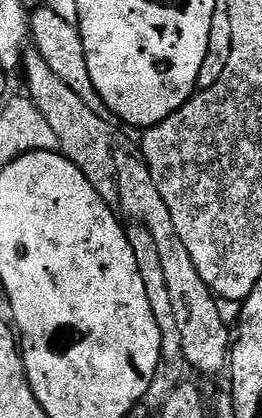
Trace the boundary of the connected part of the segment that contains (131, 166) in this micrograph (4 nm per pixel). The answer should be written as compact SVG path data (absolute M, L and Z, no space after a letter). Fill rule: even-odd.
M33 48L27 49L22 55L21 73L26 73L25 93L29 99L34 102L36 108L40 110L41 115L48 120L48 125L56 132L59 141L59 151L84 176L88 176L88 184L100 192L100 196L114 209L114 213L123 219L129 220L134 224L146 226L152 232L152 238L156 240L156 248L160 248L160 264L164 267L164 280L168 284L168 293L172 299L172 309L176 315L176 325L180 328L180 340L182 341L183 359L187 358L196 369L202 374L218 374L227 369L230 364L230 355L232 353L232 330L226 327L226 322L222 319L222 310L219 299L200 280L200 272L196 272L196 264L192 264L192 256L188 256L188 248L184 248L184 240L180 240L180 235L176 232L176 223L172 221L172 212L168 212L168 204L164 204L164 199L160 197L160 191L152 180L152 172L142 155L142 148L139 143L132 141L129 133L125 129L117 130L113 126L115 123L110 118L101 118L52 68L48 66L48 60L40 56L40 52Z

